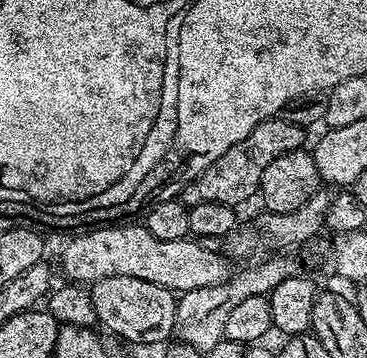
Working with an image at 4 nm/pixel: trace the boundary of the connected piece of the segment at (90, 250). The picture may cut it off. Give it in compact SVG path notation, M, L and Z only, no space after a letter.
M124 222L117 226L105 226L105 227L97 227L96 226L96 227L93 227L91 230L84 230L84 231L81 231L79 234L76 234L76 235L81 234L81 236L74 237L73 240L70 241L69 244L66 245L64 248L64 272L66 275L68 275L67 279L69 281L75 282L81 286L84 286L84 285L87 285L89 282L95 282L95 281L101 280L102 278L110 278L111 276L121 276L122 278L142 278L146 282L154 282L154 286L162 286L163 288L170 289L170 291L172 291L173 294L179 294L182 292L189 292L190 290L202 290L202 286L218 286L222 282L226 282L228 279L230 279L232 277L232 275L234 275L234 267L232 268L231 262L228 261L226 257L219 256L219 254L216 252L211 252L211 250L208 249L211 247L209 247L209 245L207 243L201 242L199 239L185 238L182 240L175 240L174 242L166 242L166 238L154 238L154 234L150 234L150 230L148 228L144 227L143 223L140 223L140 222L136 222L136 224L128 224L128 223L132 223L132 222Z

